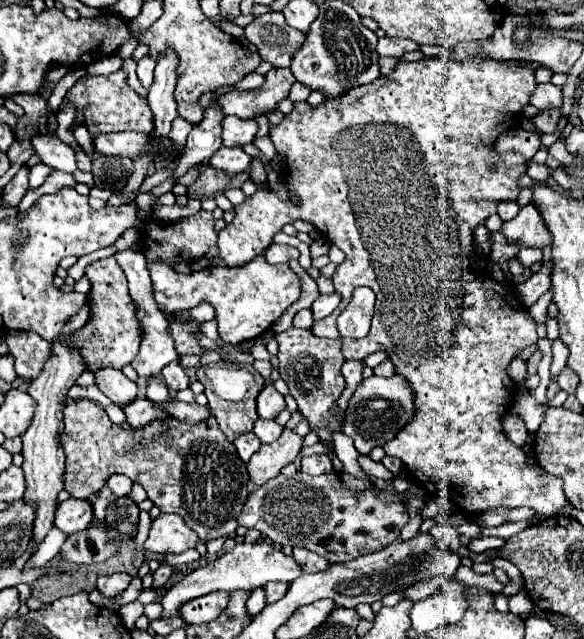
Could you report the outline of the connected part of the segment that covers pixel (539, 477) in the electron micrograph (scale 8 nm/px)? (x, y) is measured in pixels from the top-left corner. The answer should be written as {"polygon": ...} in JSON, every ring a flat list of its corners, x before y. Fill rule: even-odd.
{"polygon":[[424,58,420,62,398,62,396,70,390,76,380,76,374,82,352,88,342,95,336,102,322,102,318,108,312,108,308,102,296,102,294,110,284,116,284,120,278,126,270,126,270,138,276,146,276,150,280,154,284,154,286,158,286,172,284,176,284,185,290,192,296,192,302,200,300,206,296,206,292,200,284,202,280,200,274,190,258,190,252,198,246,198,244,204,236,206,234,212,234,222,228,224,220,234,218,234,218,246,220,246,220,254,210,260,210,264,224,264,224,266,242,266,246,262,250,262,254,256,262,254,270,244,272,244,272,236,276,232,282,230,284,224,292,224,298,218,308,220,316,226,316,230,334,246,338,246,344,254,346,260,336,268,332,282,336,292,340,294,340,306,326,318,314,322,312,326,312,334,320,336,320,338,330,338,330,340,340,340,342,342,342,356,346,360,364,360,366,356,370,356,372,352,386,352,390,362,394,362,396,374,406,378,406,382,410,384,410,388,414,390,414,406,416,412,412,416,412,420,396,434,396,438,388,444,384,444,384,452,388,456,400,458,402,464,406,466,406,470,422,484,430,488,430,482,442,482,446,488,454,488,460,496,460,501,455,501,455,504,460,506,461,510,466,510,470,514,480,514,492,508,518,508,518,506,530,506,536,510,536,514,540,518,548,518,548,516,556,516,558,510,562,506,568,504,566,496,564,496,564,482,558,476,546,474,542,468,538,468,538,464,534,462,532,466,528,464,528,456,522,452,522,448,518,448,516,444,512,444,502,428,502,418,506,414,506,410,510,408,512,400,514,400,514,392,516,392,516,384,514,380,506,374,508,364,512,362,512,358,522,352,526,346,536,344,538,336,536,336,536,322,532,320,532,316,528,314,528,310,522,306,516,290,512,286,508,286,506,282,498,282,492,280,486,274,476,274,470,266,470,258,474,254,474,228,478,224,484,224,486,218,490,214,496,214,496,206,500,200,516,200,518,198,518,178,522,174,526,174,528,168,528,160,522,154,510,152,510,154,496,154,494,152,494,142,496,138,510,128,510,120,514,120,514,116,518,116,526,106,528,100,532,96,536,88,536,78,534,78,534,68,528,66,526,62,516,62,516,60,506,60,506,62,482,62,482,64,474,64,474,62,452,62,452,60,442,60,442,58],[358,286,368,286,374,290,376,294,376,314,372,320,372,330,366,338,362,340,346,340,340,338,338,328,336,328,336,318,338,314,348,306,350,296,354,292,354,288]]}

